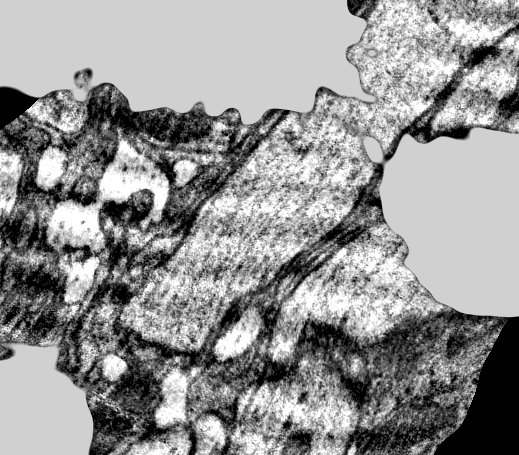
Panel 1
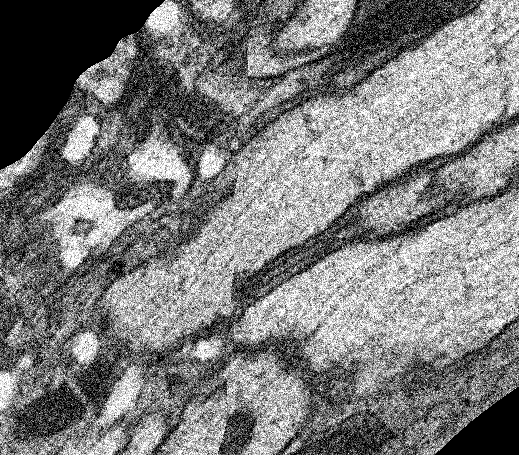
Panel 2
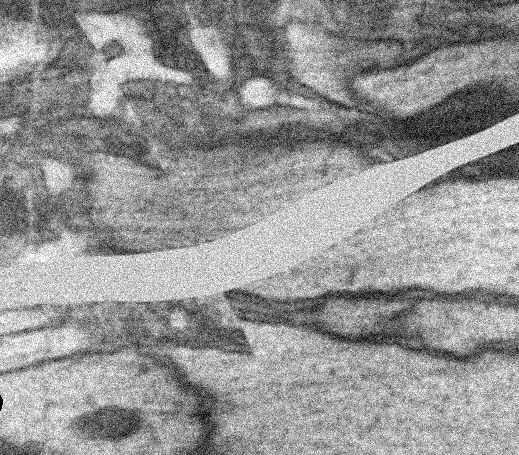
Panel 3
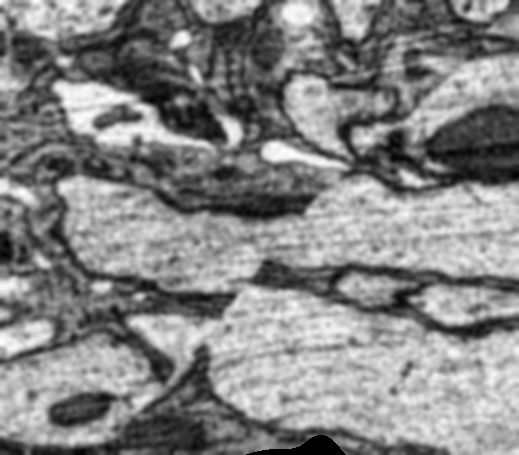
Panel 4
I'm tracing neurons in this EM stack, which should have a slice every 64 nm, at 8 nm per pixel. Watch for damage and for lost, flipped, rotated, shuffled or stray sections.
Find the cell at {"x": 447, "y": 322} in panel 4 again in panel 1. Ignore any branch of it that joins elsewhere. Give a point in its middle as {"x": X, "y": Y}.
{"x": 477, "y": 101}

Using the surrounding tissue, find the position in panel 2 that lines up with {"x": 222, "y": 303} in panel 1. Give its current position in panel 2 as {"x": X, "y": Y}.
{"x": 201, "y": 314}

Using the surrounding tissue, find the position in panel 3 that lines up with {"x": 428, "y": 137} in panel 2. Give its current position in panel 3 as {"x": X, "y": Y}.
{"x": 433, "y": 264}

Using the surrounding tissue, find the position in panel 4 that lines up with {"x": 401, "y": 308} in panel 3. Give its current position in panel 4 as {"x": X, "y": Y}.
{"x": 421, "y": 287}

